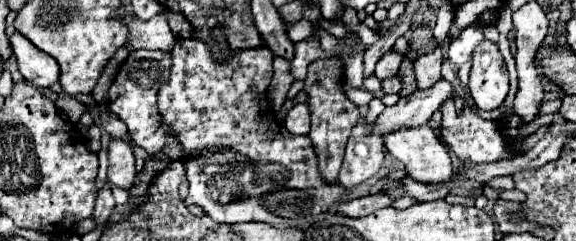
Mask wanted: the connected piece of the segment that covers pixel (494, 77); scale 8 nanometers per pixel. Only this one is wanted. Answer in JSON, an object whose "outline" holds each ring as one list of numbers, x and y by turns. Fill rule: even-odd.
{"outline":[[483,40,471,56,469,92,475,106,481,110,495,110,503,104,509,92,509,76,505,60,495,42]]}

